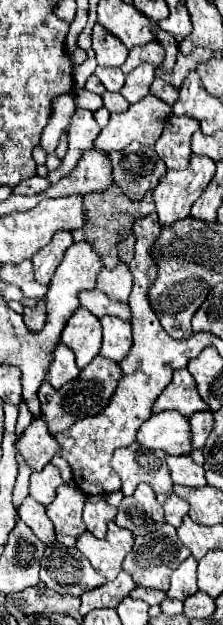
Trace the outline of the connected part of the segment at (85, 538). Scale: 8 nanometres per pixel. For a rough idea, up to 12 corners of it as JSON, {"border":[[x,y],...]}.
{"border":[[110,522],[104,540],[90,532],[76,548],[106,580],[120,574],[132,532]]}

